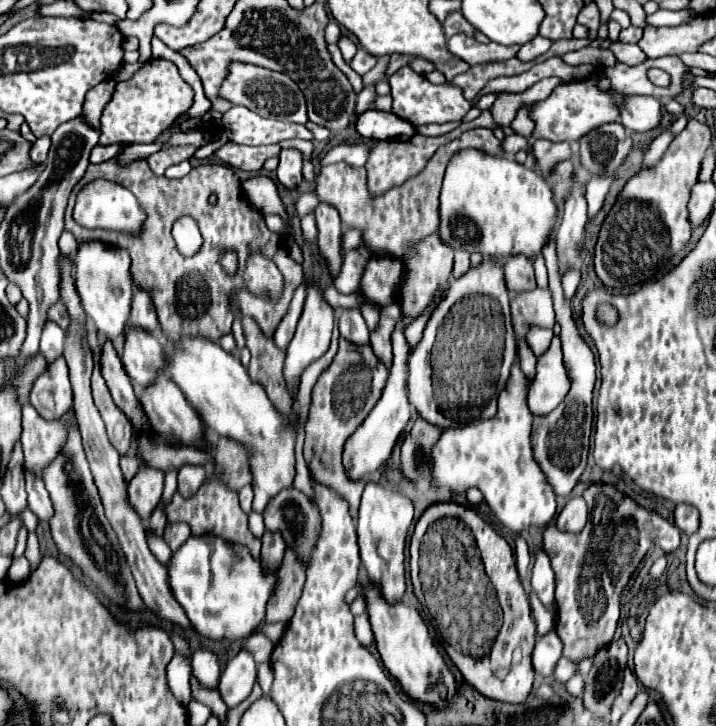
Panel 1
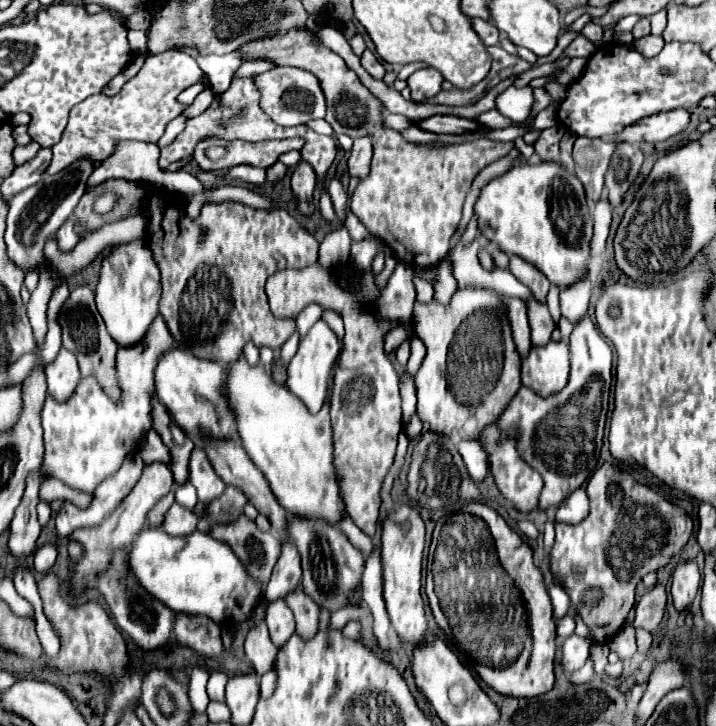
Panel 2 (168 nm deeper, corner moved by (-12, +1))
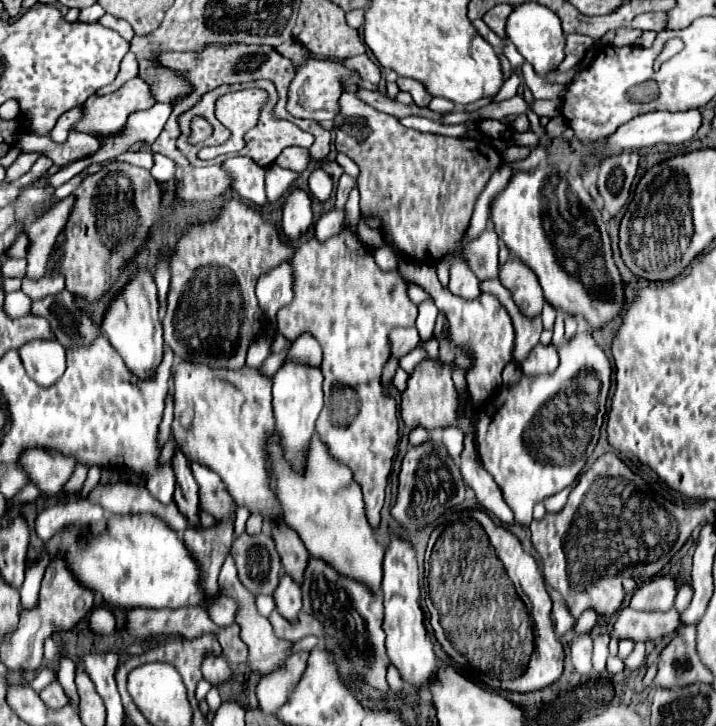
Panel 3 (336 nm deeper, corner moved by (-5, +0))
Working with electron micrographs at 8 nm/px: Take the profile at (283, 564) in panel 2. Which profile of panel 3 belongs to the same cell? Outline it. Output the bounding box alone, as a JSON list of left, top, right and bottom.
[273,575,303,623]

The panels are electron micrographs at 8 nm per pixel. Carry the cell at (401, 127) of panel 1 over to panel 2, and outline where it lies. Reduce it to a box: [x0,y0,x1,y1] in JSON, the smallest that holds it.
[416,116,478,134]

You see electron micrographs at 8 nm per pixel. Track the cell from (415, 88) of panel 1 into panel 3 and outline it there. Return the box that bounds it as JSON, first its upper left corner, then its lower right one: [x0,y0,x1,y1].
[397,77,431,107]

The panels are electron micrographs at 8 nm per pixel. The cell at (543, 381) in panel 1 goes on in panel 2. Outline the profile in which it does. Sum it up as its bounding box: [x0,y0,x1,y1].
[522,342,570,398]

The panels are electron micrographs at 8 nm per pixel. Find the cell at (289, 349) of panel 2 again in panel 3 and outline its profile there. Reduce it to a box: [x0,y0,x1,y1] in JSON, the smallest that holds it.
[173,361,281,523]

